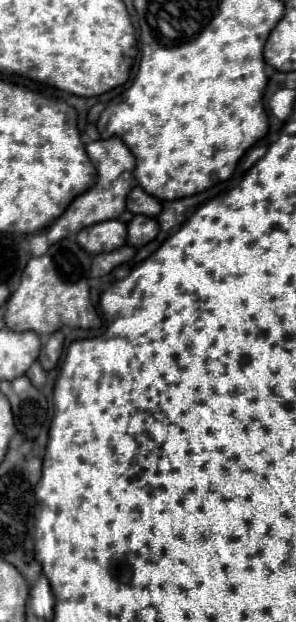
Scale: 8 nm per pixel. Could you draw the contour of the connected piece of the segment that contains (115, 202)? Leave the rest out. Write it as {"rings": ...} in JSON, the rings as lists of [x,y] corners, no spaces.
{"rings":[[[109,137],[109,139],[99,139],[99,141],[89,143],[87,153],[89,153],[93,165],[97,167],[99,183],[93,185],[89,191],[81,193],[79,197],[75,197],[71,201],[71,205],[67,207],[67,211],[49,227],[49,231],[47,231],[49,243],[65,239],[71,231],[79,231],[79,229],[89,227],[99,221],[115,219],[125,211],[125,199],[133,187],[131,181],[133,181],[133,171],[135,171],[135,161],[131,161],[131,151],[119,137]]]}

